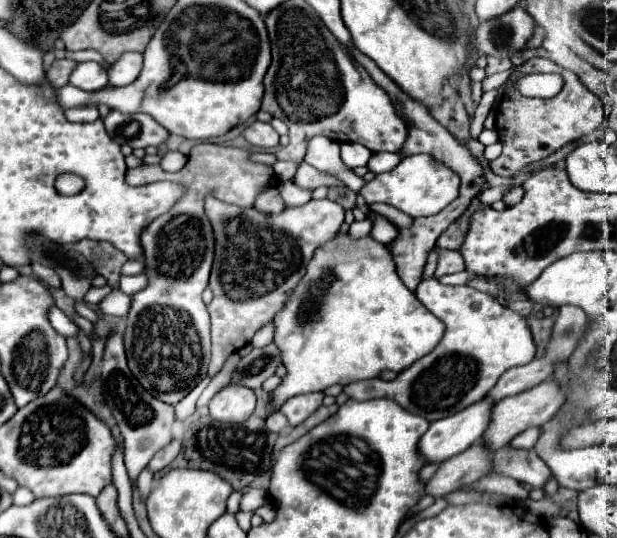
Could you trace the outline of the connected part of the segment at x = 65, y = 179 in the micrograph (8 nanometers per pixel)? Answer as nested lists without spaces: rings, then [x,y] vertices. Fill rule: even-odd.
[[[67,173],[57,178],[55,186],[57,191],[63,195],[74,195],[84,187],[84,181],[74,174]]]

